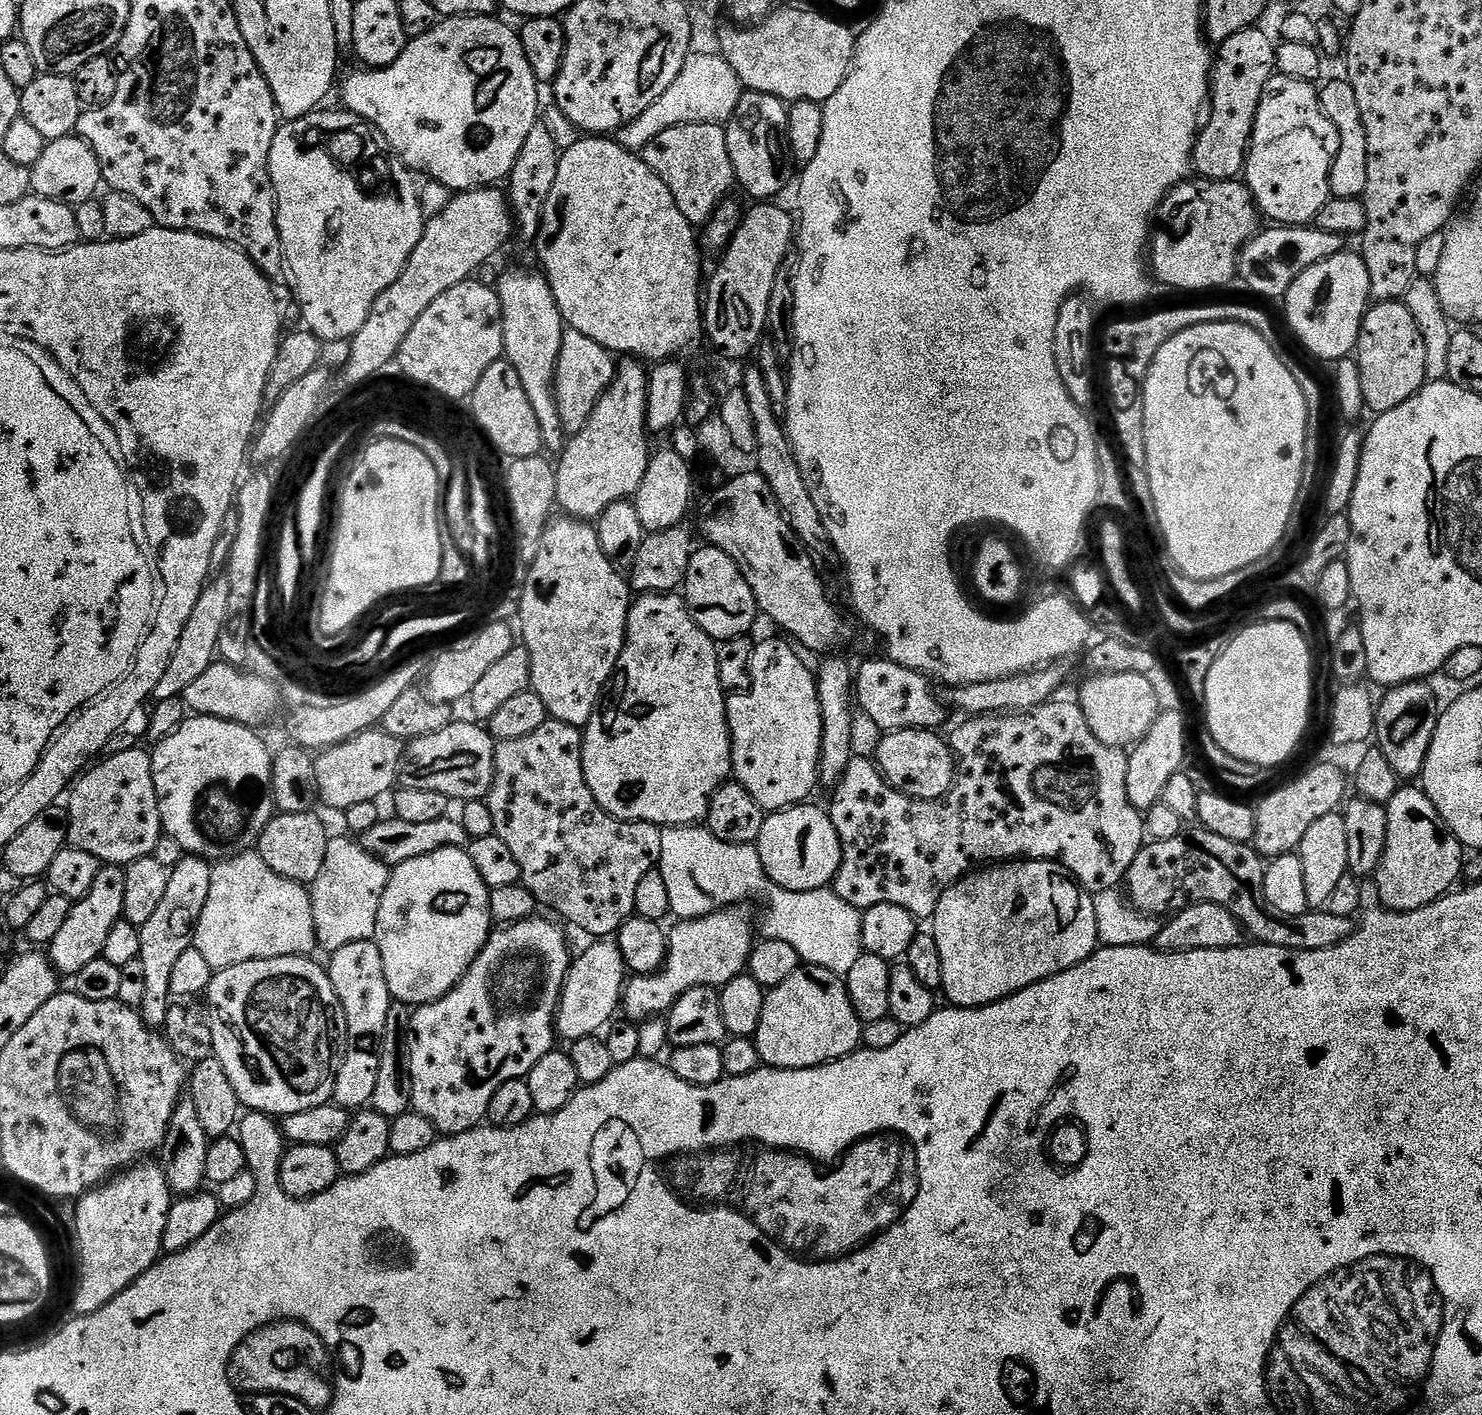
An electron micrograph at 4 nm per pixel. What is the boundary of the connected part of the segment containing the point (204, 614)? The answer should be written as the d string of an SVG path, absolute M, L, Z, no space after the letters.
M227 579L215 580L204 587L190 618L186 618L186 630L182 630L182 638L178 638L178 646L170 658L170 666L166 666L166 674L162 674L158 686L154 686L152 691L153 701L183 697L186 688L218 660L220 635L224 633L230 610L230 586Z

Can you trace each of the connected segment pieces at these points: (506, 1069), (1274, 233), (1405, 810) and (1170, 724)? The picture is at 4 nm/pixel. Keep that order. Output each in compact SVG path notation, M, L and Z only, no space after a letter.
M523 920L517 924L500 926L489 935L487 942L482 946L482 950L474 958L474 962L464 971L464 976L459 980L441 1000L434 1001L433 1004L421 1004L415 1009L416 1012L408 1020L408 1036L406 1032L406 1059L408 1061L408 1077L412 1083L412 1106L411 1111L422 1114L426 1122L430 1122L436 1128L437 1133L445 1136L457 1136L463 1132L468 1132L472 1128L481 1127L488 1119L488 1107L490 1098L502 1086L511 1080L522 1080L527 1077L528 1072L548 1052L553 1051L558 1037L554 1027L556 1023L556 1008L560 1004L560 995L564 979L568 973L568 965L572 963L573 953L568 953L568 940L564 937L564 932L559 928L559 923L551 924L548 920Z
M1268 226L1257 231L1244 245L1238 261L1239 279L1244 279L1260 296L1283 297L1290 290L1294 278L1310 266L1318 266L1326 258L1345 251L1345 237L1330 234L1315 226Z
M1401 786L1394 794L1394 798L1390 798L1390 802L1386 805L1388 809L1388 817L1386 818L1386 842L1384 843L1384 853L1380 859L1380 867L1377 868L1374 873L1377 888L1381 892L1381 902L1385 908L1387 908L1387 911L1392 914L1396 912L1413 912L1419 908L1425 908L1427 904L1433 904L1435 900L1448 895L1449 892L1453 891L1453 889L1457 887L1456 879L1458 879L1459 876L1462 876L1462 873L1466 868L1466 849L1464 845L1461 844L1460 839L1444 825L1444 820L1438 814L1436 807L1430 802L1428 795L1424 793L1423 787L1408 787L1412 786Z
M1161 711L1148 733L1128 752L1126 798L1130 800L1130 806L1142 814L1148 812L1150 806L1163 801L1166 782L1170 782L1170 778L1174 778L1174 774L1185 767L1184 751L1188 748L1188 728L1184 725L1184 715L1183 711Z

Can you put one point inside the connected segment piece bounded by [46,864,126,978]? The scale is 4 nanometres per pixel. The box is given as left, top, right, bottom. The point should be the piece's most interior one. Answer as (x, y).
(82, 938)

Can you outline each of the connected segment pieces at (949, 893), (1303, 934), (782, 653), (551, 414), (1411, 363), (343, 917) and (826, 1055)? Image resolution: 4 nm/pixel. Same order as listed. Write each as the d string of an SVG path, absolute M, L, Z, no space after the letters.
M1055 860L1000 862L995 866L981 867L971 874L963 876L942 894L936 907L936 913L930 917L930 924L932 924L930 931L934 942L938 942L938 954L942 954L942 991L947 997L947 1003L957 1008L980 1008L983 1004L993 1004L996 1000L1005 1000L1006 997L1021 992L1026 986L1034 986L1054 974L1070 970L1096 951L1100 938L1094 914L1093 897L1085 892Z
M1199 826L1194 830L1185 830L1178 834L1178 838L1169 838L1166 842L1153 840L1145 843L1138 858L1130 866L1126 877L1126 900L1137 912L1153 918L1167 918L1191 903L1217 904L1234 916L1240 927L1253 941L1270 946L1282 946L1290 950L1326 950L1330 946L1338 946L1351 934L1354 927L1349 918L1338 918L1338 914L1330 914L1326 910L1309 910L1301 916L1283 916L1278 914L1266 902L1264 893L1265 861L1258 855L1251 843L1239 844L1230 842L1230 838L1218 838L1218 834L1208 832Z
M779 639L764 640L753 647L751 686L727 697L735 783L741 784L750 798L754 798L754 802L758 802L758 806L768 814L779 812L782 808L793 808L811 797L808 795L818 788L822 750L822 706L818 702L813 669L804 665L803 658L799 656L801 653L787 639Z
M512 268L500 276L500 284L495 285L500 295L502 318L504 319L504 355L503 359L518 370L522 381L522 390L530 398L530 407L534 409L534 418L538 418L538 430L542 430L543 447L553 454L559 453L566 443L562 420L558 418L556 405L556 363L562 350L562 338L566 325L558 310L558 302L548 285L543 271L531 272L528 268Z
M1382 300L1364 313L1354 353L1362 374L1362 394L1369 413L1379 414L1402 406L1426 381L1426 343L1414 315L1404 302Z
M333 835L329 839L322 871L310 885L316 943L328 954L342 950L342 946L350 946L350 942L375 937L378 906L390 875L389 865L374 858L355 839L344 836Z
M801 966L782 986L771 989L765 995L762 1006L762 1022L758 1022L755 1037L761 1065L770 1068L817 1068L857 1051L862 1044L862 1025L848 997L847 983L825 968Z

